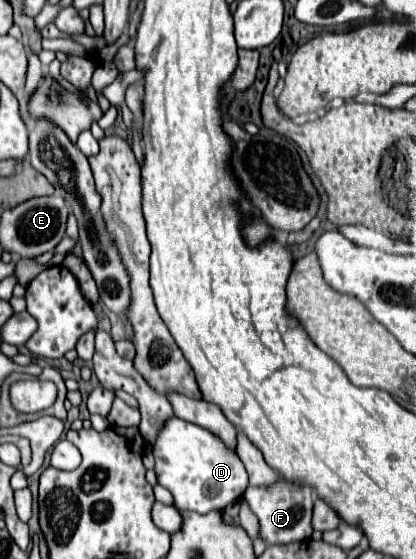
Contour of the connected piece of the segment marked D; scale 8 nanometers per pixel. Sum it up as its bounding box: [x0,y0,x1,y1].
[152,417,248,513]

